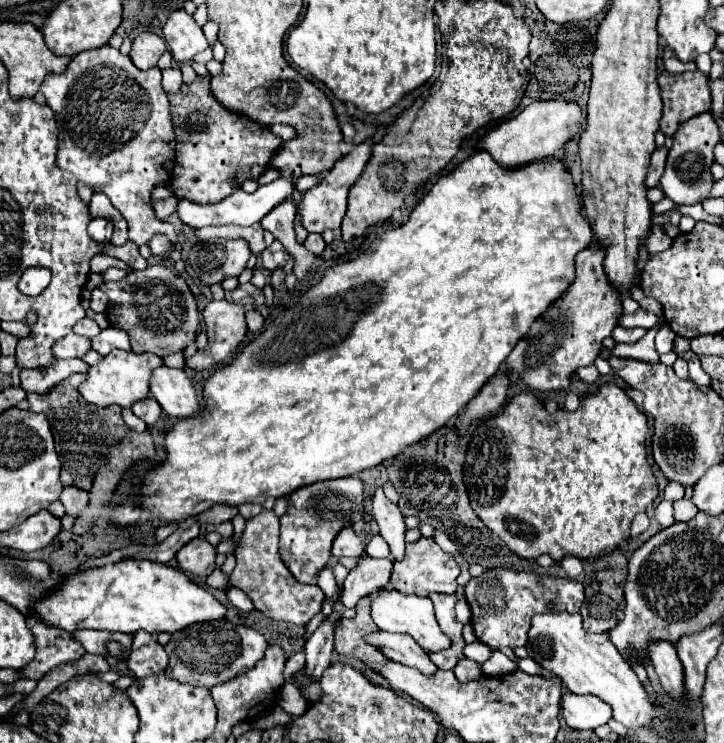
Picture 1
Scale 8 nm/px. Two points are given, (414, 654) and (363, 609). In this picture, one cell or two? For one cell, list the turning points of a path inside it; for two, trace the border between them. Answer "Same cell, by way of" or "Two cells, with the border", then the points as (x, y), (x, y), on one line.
Two cells, with the border (379, 631), (366, 635), (364, 637), (365, 642), (376, 647), (378, 651), (381, 651), (383, 653), (383, 656), (387, 657), (387, 660)

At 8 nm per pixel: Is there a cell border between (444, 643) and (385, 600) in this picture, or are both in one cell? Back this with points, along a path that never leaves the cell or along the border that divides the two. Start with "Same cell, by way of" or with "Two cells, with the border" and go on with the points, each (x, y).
Same cell, by way of (414, 622)

